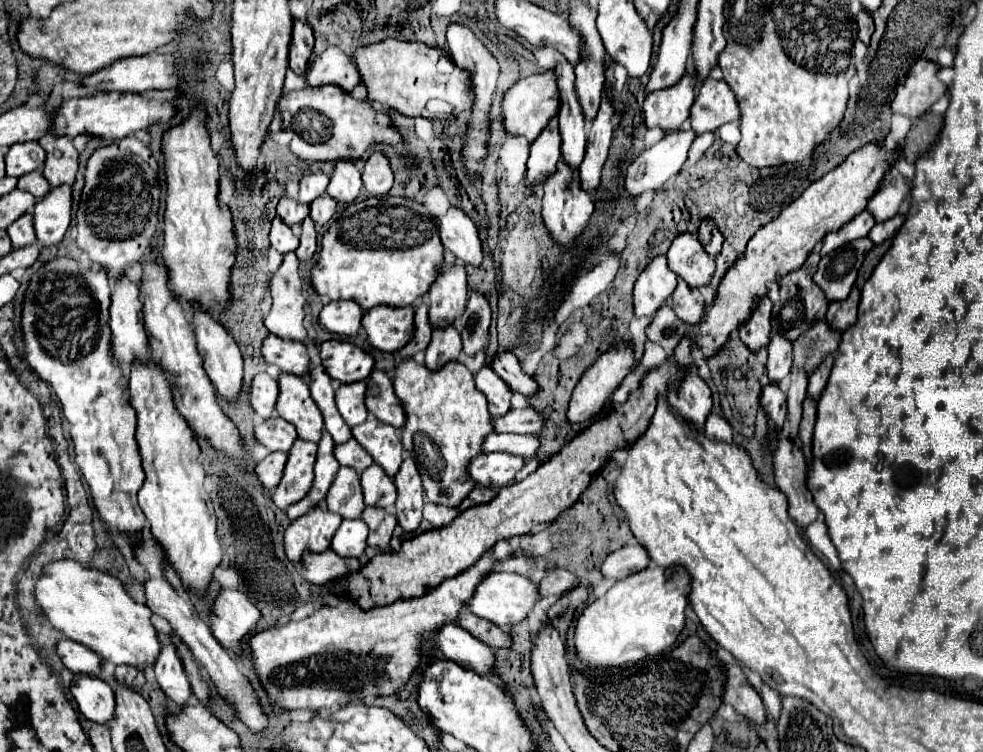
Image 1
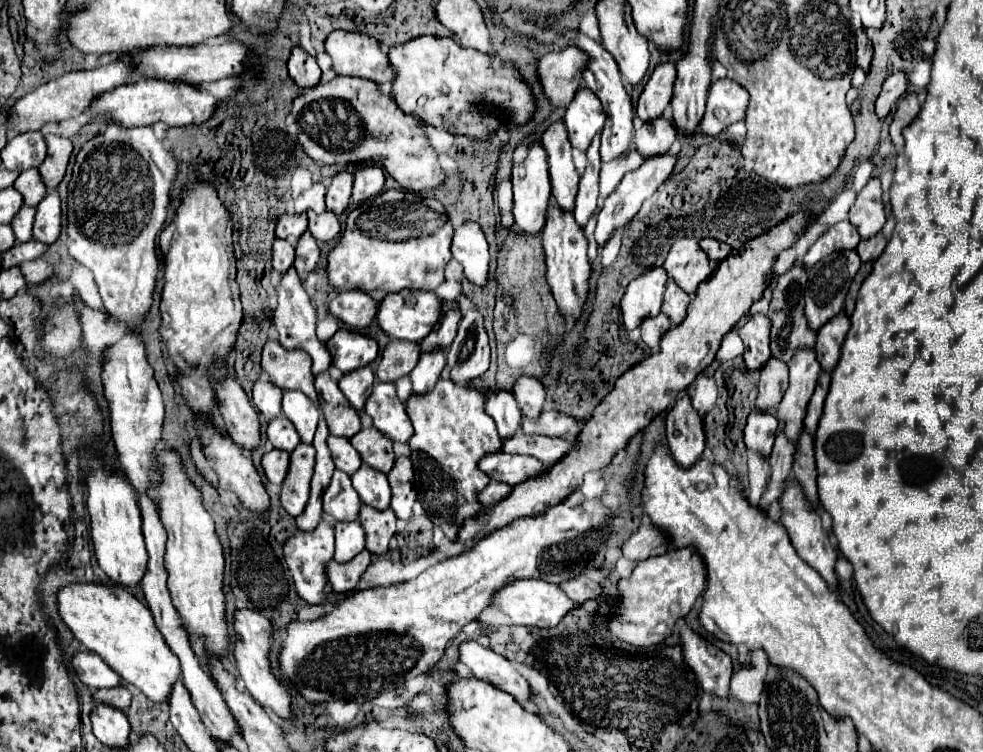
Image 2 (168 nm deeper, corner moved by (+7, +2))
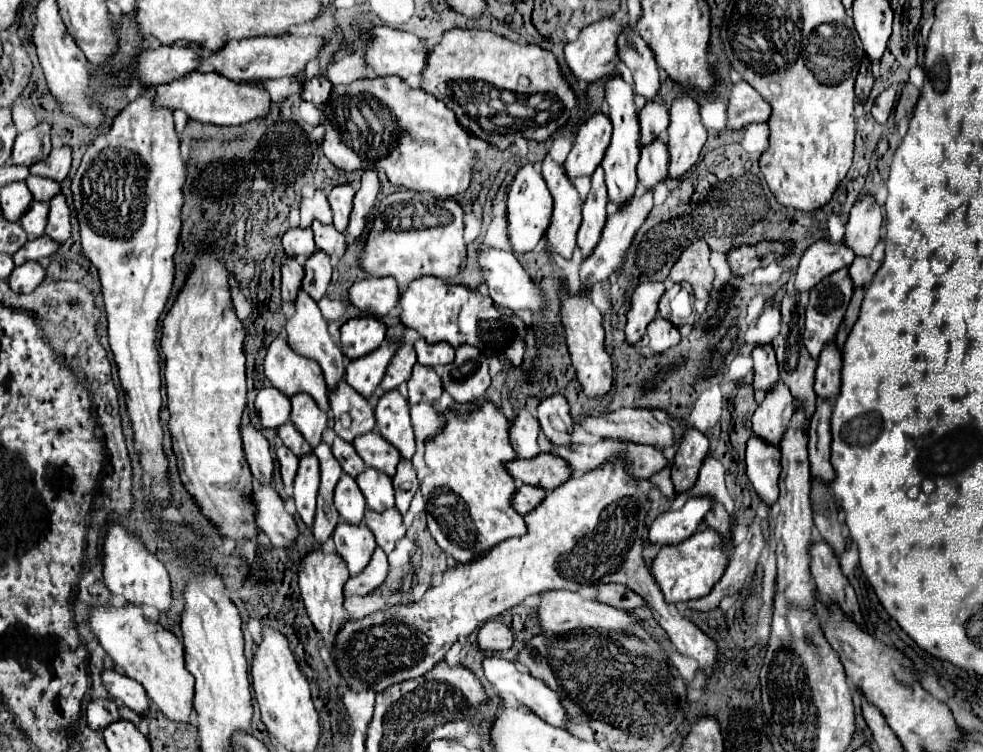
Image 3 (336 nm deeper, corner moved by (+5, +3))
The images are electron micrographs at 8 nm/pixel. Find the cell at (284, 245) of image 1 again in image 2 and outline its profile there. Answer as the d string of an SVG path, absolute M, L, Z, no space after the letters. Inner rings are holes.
M275 238L273 242L273 268L283 272L287 270L287 266L291 266L295 260L295 250L287 240Z

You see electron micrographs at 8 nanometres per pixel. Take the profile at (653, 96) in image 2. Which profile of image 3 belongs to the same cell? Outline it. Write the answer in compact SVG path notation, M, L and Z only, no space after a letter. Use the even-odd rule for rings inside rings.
M661 99L647 101L647 105L639 113L639 145L653 143L661 131L665 131L669 125L669 113Z

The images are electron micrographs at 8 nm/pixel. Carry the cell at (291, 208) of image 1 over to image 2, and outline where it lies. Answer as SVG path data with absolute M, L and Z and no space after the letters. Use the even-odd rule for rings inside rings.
M285 212L277 220L277 236L285 240L297 240L303 230L307 230L307 216L305 214L289 214Z

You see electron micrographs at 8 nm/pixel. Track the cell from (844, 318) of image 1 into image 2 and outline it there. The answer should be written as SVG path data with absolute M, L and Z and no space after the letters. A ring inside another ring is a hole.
M839 312L835 318L831 318L831 322L827 322L817 330L815 350L819 354L819 362L823 370L831 372L835 368L835 362L839 360L839 350L849 326L851 326L849 316L845 312Z

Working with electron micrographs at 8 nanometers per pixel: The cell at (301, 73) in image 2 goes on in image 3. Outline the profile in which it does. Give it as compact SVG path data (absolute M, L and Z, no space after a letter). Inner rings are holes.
M313 77L305 81L305 91L303 91L303 101L309 101L313 105L323 105L329 101L329 95L333 91L333 85L325 77Z

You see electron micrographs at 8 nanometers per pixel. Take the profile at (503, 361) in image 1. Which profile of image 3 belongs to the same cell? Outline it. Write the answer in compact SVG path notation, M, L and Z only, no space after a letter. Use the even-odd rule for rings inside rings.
M557 393L553 397L547 397L539 403L537 407L537 419L541 423L541 429L545 437L561 447L561 445L571 445L571 435L573 435L573 417L569 413L569 403L567 399Z

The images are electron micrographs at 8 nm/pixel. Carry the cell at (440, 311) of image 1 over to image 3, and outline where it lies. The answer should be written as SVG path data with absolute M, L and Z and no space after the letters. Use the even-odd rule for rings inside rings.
M419 339L415 341L415 353L417 353L417 363L425 367L441 367L453 363L455 349L451 345L429 345L427 341Z

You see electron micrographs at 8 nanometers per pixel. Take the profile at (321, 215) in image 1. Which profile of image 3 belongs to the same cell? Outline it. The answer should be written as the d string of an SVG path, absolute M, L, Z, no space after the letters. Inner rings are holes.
M313 223L311 229L315 233L317 249L321 249L333 257L343 257L345 249L347 249L343 233L337 233L337 229L333 229L333 225L321 225L321 223Z

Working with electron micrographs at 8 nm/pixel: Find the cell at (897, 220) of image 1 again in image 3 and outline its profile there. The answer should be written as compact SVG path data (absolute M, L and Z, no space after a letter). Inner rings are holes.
M855 257L853 265L849 267L849 277L853 281L853 289L857 287L869 287L873 275L877 273L881 265L873 259L861 259L861 257Z

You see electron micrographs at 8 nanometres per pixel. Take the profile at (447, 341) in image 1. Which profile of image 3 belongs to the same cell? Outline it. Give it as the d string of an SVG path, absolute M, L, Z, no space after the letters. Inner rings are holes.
M419 363L413 367L413 375L407 381L407 389L409 389L409 403L411 405L417 405L421 401L435 403L443 393L441 379L435 373L435 369L423 367Z

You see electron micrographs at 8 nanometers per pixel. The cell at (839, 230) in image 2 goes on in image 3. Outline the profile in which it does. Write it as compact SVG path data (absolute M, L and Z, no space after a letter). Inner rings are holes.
M829 241L813 243L801 257L795 289L799 293L809 293L821 279L829 277L831 273L843 267L849 267L853 259L855 259L853 253L849 253L849 249L845 249L843 243L829 243Z

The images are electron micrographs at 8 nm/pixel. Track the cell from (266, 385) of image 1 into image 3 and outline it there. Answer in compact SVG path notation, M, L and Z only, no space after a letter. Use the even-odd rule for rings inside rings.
M265 387L257 393L255 409L261 419L261 427L265 429L279 429L289 421L289 399L275 387Z

